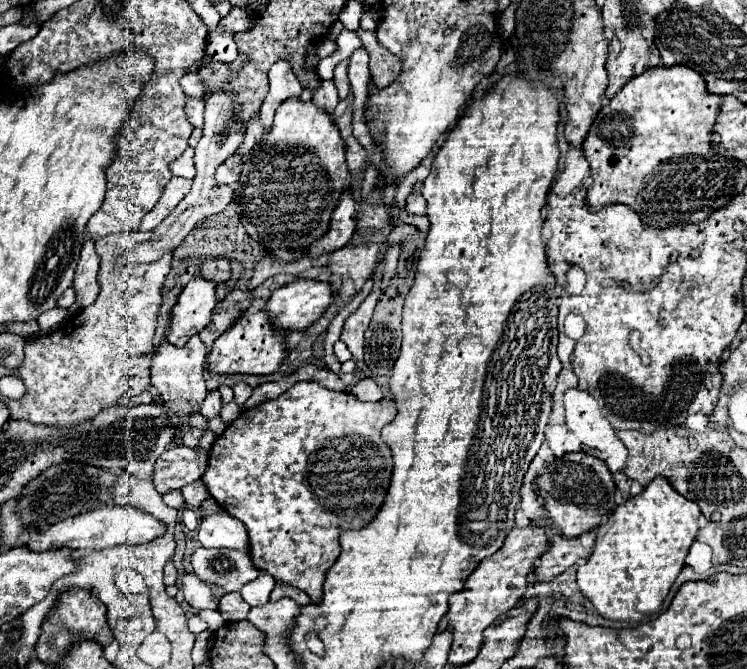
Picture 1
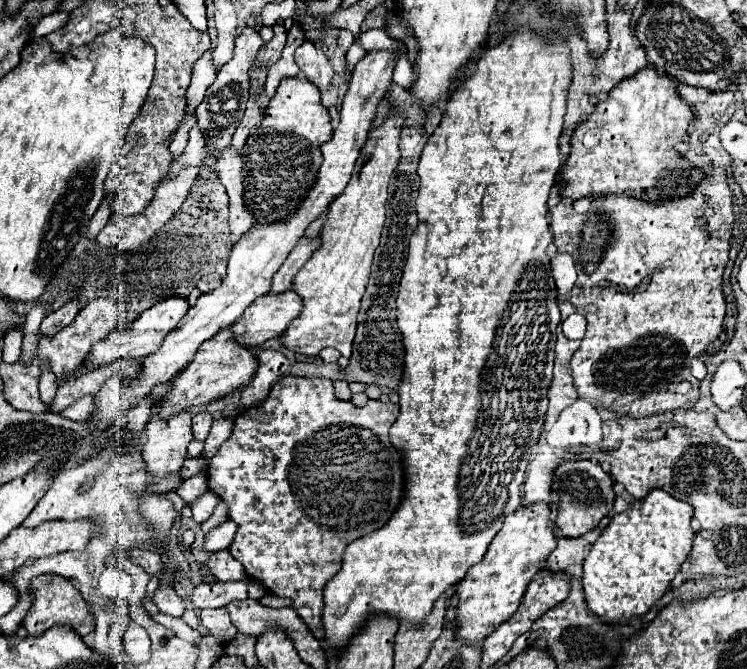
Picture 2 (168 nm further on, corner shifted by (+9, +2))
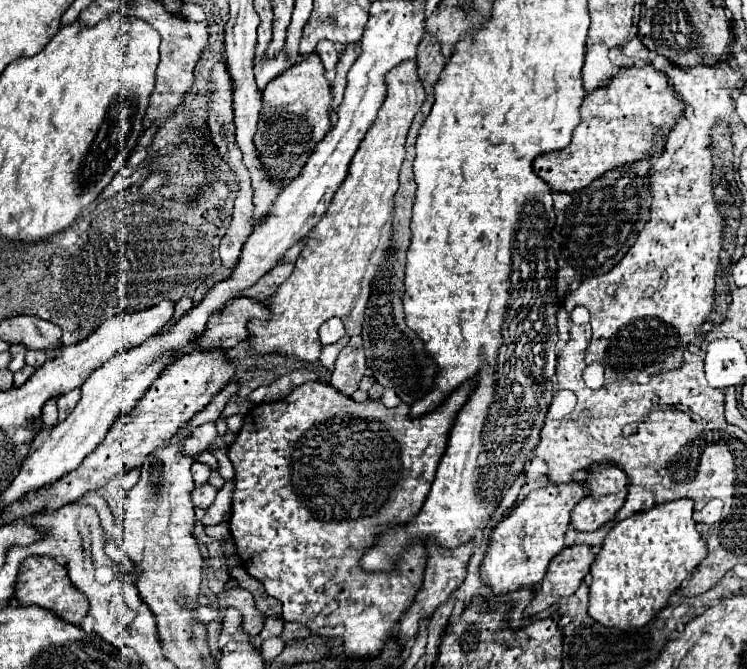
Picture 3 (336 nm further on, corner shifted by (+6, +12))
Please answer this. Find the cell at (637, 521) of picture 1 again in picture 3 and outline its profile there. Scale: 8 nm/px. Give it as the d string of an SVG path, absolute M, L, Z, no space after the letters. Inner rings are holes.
M674 500L656 504L648 512L618 522L606 536L596 562L592 564L588 614L606 628L642 628L660 610L668 606L668 598L676 592L688 574L692 574L706 558L706 542L692 520L692 500Z

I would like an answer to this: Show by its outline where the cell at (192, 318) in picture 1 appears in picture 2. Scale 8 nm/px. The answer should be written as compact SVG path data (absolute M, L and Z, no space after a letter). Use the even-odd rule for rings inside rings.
M165 298L161 302L157 302L155 306L151 306L149 310L145 310L131 326L127 328L121 328L113 334L109 334L103 342L97 342L85 362L85 370L91 370L95 366L101 366L101 364L107 364L107 362L113 362L113 360L119 360L119 358L141 358L141 356L149 356L153 354L161 344L163 344L163 338L179 324L179 320L187 314L189 310L189 302L187 298Z

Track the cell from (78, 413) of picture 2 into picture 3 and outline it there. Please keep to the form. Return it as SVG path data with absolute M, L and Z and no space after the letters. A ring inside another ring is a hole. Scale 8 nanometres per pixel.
M74 388L72 392L68 392L68 394L64 394L62 398L56 400L56 404L58 404L58 414L60 414L60 422L66 420L66 416L74 410L74 406L78 404L78 400L80 400L80 390L78 390L78 388Z

